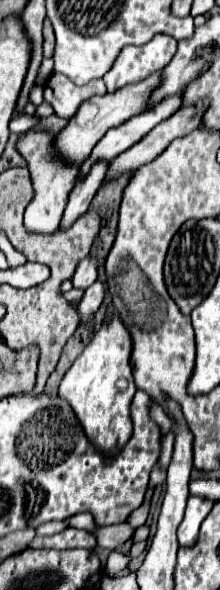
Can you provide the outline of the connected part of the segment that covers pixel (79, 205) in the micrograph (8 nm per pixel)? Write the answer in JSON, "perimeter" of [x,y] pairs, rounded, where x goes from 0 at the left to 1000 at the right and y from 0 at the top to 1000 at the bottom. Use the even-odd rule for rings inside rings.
{"perimeter":[[[486,271],[432,275],[414,281],[414,288],[395,292],[395,302],[377,302],[377,308],[350,308],[341,312],[341,319],[332,319],[332,325],[314,332],[314,342],[305,342],[286,373],[277,373],[277,383],[286,386],[314,386],[377,359],[405,356],[405,346],[414,346],[423,332],[441,329],[441,322],[459,319],[459,312],[477,305],[486,281],[495,281]]]}

